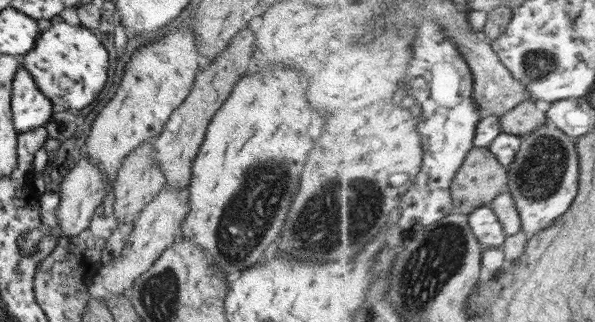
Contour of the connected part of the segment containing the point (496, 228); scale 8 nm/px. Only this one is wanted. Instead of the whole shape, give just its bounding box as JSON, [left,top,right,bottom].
[468,205,507,250]

